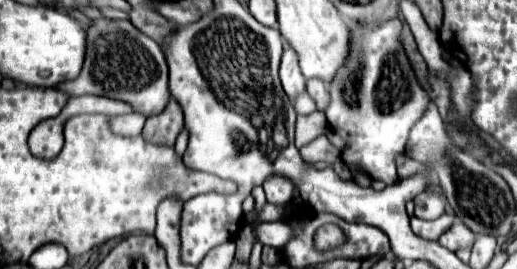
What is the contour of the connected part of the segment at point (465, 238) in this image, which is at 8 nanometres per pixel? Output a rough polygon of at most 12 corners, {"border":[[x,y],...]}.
{"border":[[456,220],[438,242],[448,250],[474,244],[470,232]]}

